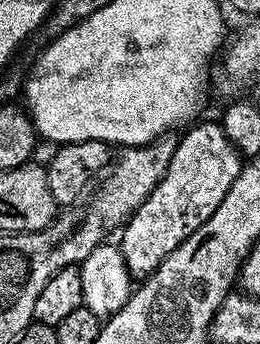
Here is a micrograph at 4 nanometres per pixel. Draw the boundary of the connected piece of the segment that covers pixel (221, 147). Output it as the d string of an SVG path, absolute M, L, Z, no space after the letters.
M194 122L184 132L186 135L177 139L177 148L167 165L167 173L163 173L159 185L155 185L155 189L151 189L151 193L143 201L143 205L139 205L139 209L135 209L124 226L120 228L122 231L119 248L126 268L133 277L149 276L179 244L187 241L187 237L191 237L191 233L195 233L195 229L199 229L199 225L203 225L203 221L207 221L207 217L211 217L211 213L215 213L215 209L219 209L219 201L223 201L223 197L227 197L227 189L231 189L235 177L239 177L243 166L242 156L237 154L235 145L231 145L220 122L201 122Z

